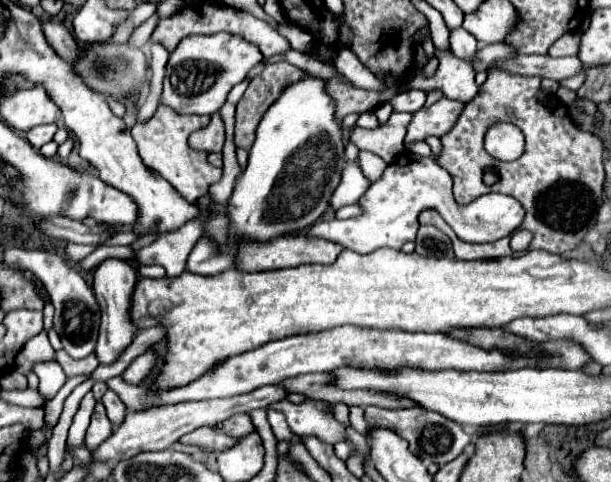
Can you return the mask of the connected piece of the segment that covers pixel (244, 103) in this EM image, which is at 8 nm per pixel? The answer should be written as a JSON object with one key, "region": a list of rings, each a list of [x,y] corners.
{"region":[[[282,61],[276,67],[266,67],[262,75],[252,79],[236,107],[236,147],[250,149],[256,127],[264,111],[280,97],[280,93],[302,77],[302,69]]]}

